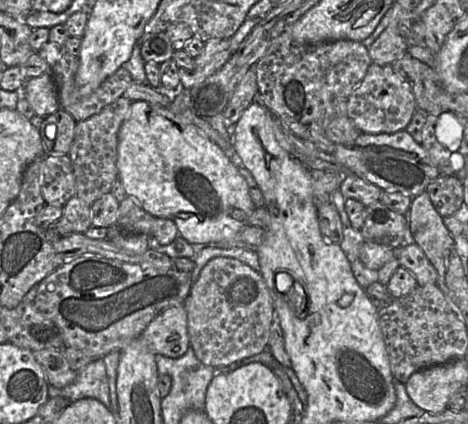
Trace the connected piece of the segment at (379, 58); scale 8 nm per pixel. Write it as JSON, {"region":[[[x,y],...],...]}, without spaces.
{"region":[[[390,22],[374,43],[367,48],[371,61],[380,66],[391,65],[407,52],[407,45],[399,35],[398,22]]]}

